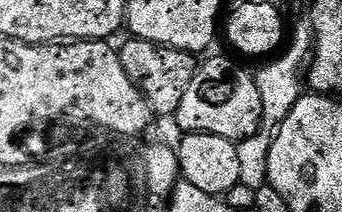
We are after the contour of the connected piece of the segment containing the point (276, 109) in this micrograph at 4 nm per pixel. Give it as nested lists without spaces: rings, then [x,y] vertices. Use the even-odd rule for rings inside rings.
[[[300,44],[285,60],[277,64],[268,64],[261,72],[255,73],[258,94],[262,98],[262,110],[264,118],[260,125],[260,131],[255,136],[246,138],[236,144],[238,150],[238,166],[242,166],[240,182],[251,188],[263,188],[268,184],[268,159],[270,158],[270,146],[272,138],[279,130],[280,124],[290,114],[290,110],[299,102],[302,95],[300,80],[302,84],[302,72],[299,72],[300,60],[307,61],[310,56],[310,48]]]

